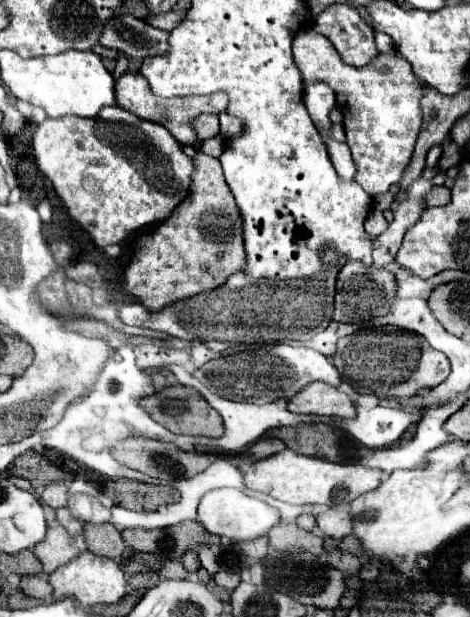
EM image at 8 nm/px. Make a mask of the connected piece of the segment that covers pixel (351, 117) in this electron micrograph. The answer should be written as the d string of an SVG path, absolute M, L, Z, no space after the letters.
M304 28L294 36L292 54L304 76L304 84L322 80L336 92L336 108L344 114L346 144L356 164L356 182L364 192L374 198L386 194L394 184L400 186L422 126L420 100L424 96L424 84L412 74L408 60L392 50L378 54L368 66L346 66L332 42L312 28Z

